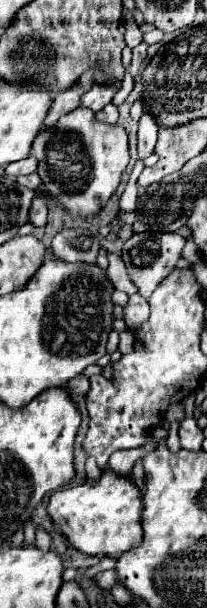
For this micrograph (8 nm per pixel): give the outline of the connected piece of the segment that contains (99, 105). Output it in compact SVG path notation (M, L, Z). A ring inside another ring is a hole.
M93 85L93 87L81 97L81 105L83 105L83 107L89 107L89 109L93 109L93 111L101 111L107 103L111 103L115 91L117 91L115 85Z

